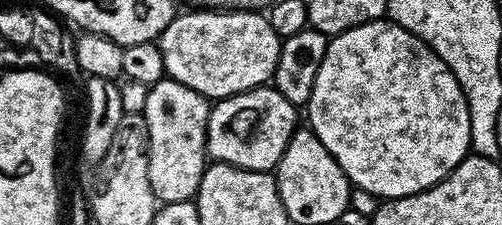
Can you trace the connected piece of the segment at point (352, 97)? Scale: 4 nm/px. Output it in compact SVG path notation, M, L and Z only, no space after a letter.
M389 18L364 22L362 25L344 30L338 36L329 37L330 45L324 54L324 62L320 62L320 74L316 74L316 86L312 86L312 98L308 105L310 111L309 128L314 136L336 158L336 162L344 170L354 188L363 188L372 195L397 200L399 196L411 196L423 192L425 188L438 184L461 162L470 152L470 123L468 122L468 102L464 98L464 90L460 90L460 82L456 82L448 66L419 36L413 36L399 24Z

